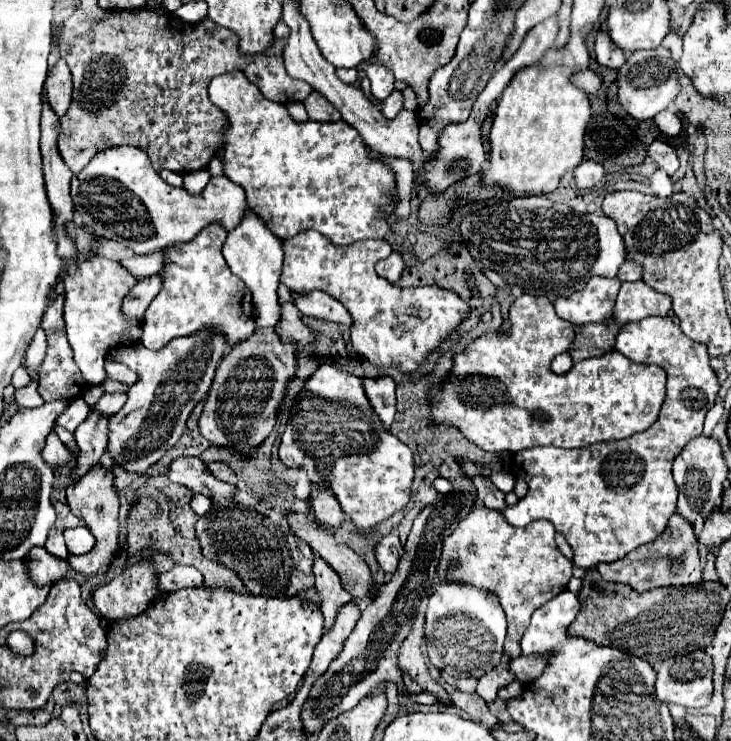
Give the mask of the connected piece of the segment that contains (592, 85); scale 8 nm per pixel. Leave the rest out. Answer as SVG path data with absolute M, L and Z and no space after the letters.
M585 70L585 72L575 74L571 78L571 82L575 86L579 86L579 88L585 88L589 94L597 94L601 90L601 86L603 86L603 78L597 72L593 72L593 70Z

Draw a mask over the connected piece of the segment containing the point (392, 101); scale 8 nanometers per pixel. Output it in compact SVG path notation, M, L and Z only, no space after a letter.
M393 90L393 94L387 100L383 100L381 112L385 118L395 118L401 110L403 110L403 94L401 90Z

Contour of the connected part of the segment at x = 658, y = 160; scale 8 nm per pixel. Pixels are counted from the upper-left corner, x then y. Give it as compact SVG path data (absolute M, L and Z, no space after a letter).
M655 140L655 142L651 142L649 148L647 148L647 152L649 152L649 158L651 158L659 168L663 168L669 176L679 168L679 158L677 158L677 154L675 154L675 148L669 146L665 140Z

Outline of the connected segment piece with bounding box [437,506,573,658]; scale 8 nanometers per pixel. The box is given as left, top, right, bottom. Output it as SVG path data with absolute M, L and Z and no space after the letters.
M479 506L473 510L451 536L443 540L437 576L441 582L467 582L495 594L507 614L509 632L505 652L511 658L521 654L519 642L529 626L533 610L567 588L573 564L555 544L555 528L549 520L533 520L527 528L511 526L501 510Z

